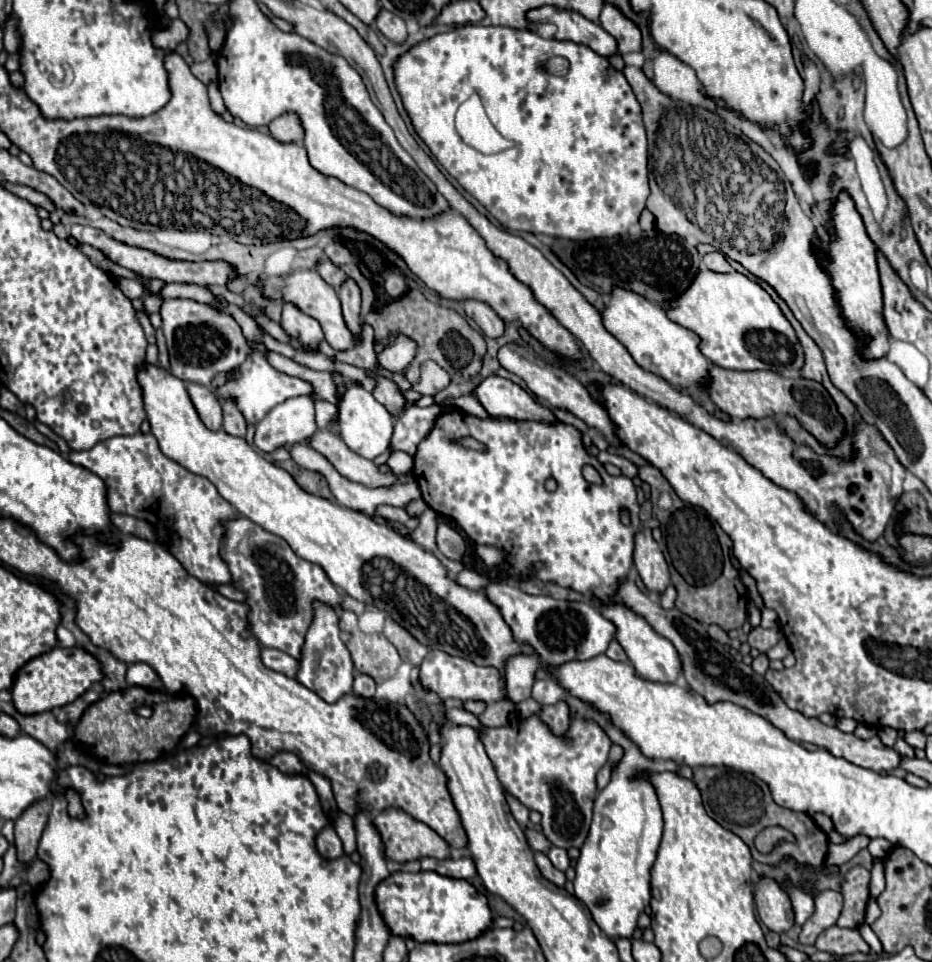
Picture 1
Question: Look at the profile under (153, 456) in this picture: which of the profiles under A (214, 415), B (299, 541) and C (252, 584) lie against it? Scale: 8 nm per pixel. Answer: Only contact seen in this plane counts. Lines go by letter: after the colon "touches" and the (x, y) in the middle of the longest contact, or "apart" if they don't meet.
A: apart
B: touches (193, 473)
C: touches (221, 547)

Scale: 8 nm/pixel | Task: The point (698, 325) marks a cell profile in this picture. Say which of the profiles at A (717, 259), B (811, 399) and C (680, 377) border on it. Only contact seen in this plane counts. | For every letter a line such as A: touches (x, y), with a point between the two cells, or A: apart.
A: touches (717, 271)
B: touches (754, 370)
C: touches (688, 329)

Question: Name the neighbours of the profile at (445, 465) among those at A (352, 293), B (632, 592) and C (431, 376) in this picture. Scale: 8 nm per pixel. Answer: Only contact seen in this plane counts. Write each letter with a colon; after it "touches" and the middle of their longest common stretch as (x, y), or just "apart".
A: apart
B: touches (617, 586)
C: apart

